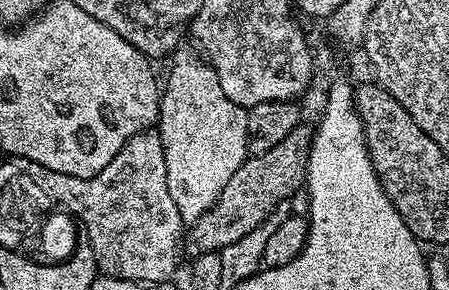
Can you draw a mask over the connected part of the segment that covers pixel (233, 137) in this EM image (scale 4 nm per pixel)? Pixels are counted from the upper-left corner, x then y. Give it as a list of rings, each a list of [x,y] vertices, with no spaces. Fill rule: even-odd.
[[[194,54],[177,56],[173,57],[174,64],[160,92],[156,131],[160,134],[164,146],[164,170],[168,170],[168,194],[172,194],[176,210],[180,210],[183,225],[189,226],[196,223],[214,205],[216,198],[220,198],[224,186],[228,186],[232,174],[236,174],[236,170],[240,170],[240,166],[248,159],[246,151],[248,118],[247,109],[232,102],[232,98],[228,98],[228,94],[220,90],[218,73],[206,60]]]

